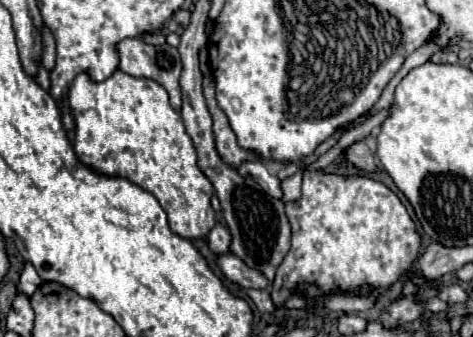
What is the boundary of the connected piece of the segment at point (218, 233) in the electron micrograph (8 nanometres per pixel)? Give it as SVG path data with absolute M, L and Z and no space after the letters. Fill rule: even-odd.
M217 223L217 225L211 229L211 233L207 235L207 239L209 239L209 247L211 247L217 255L231 251L231 249L229 249L229 245L231 245L231 233L229 233L227 227L223 227L221 223Z

